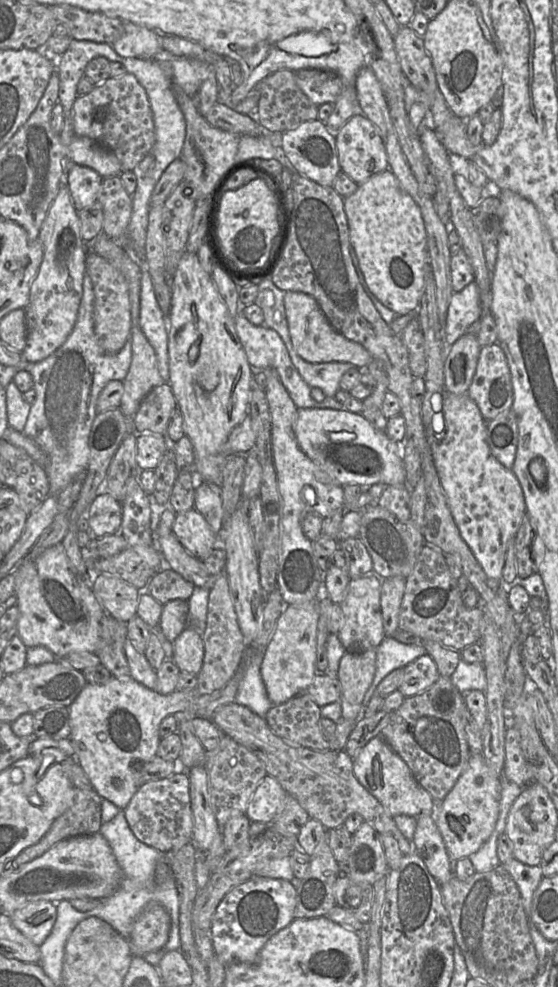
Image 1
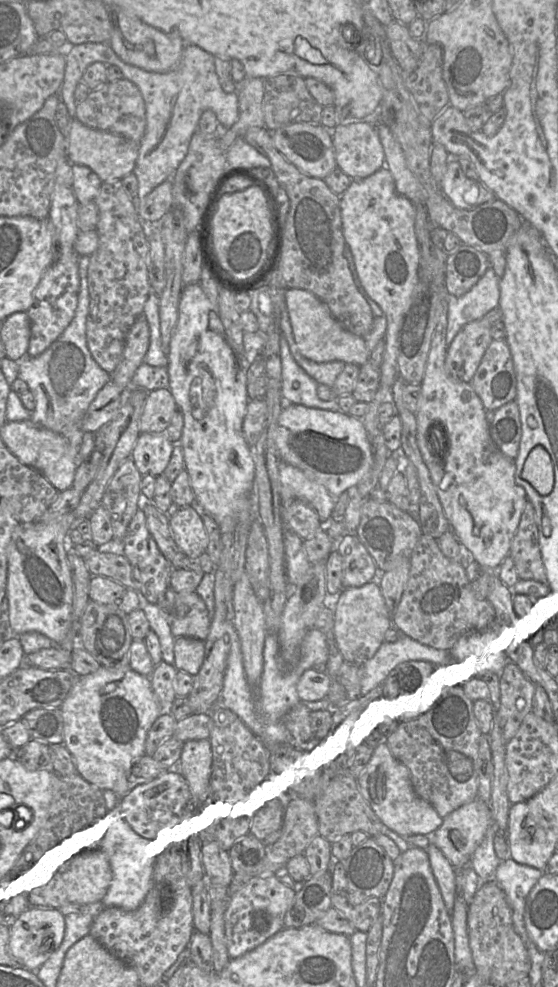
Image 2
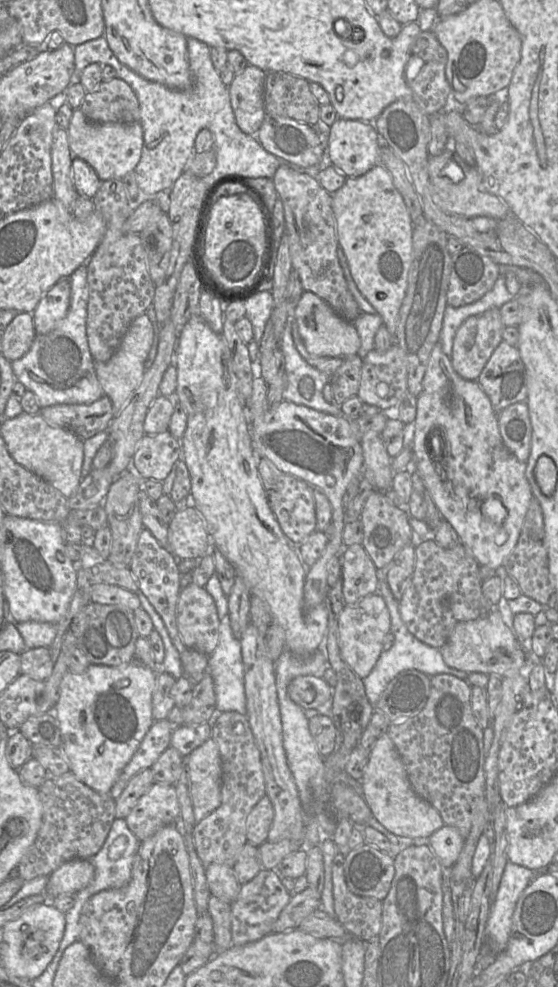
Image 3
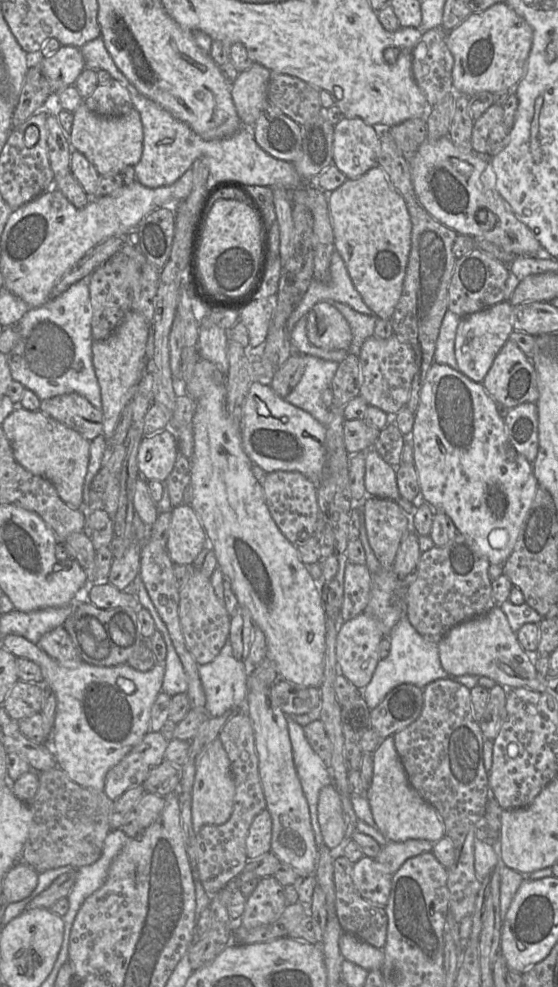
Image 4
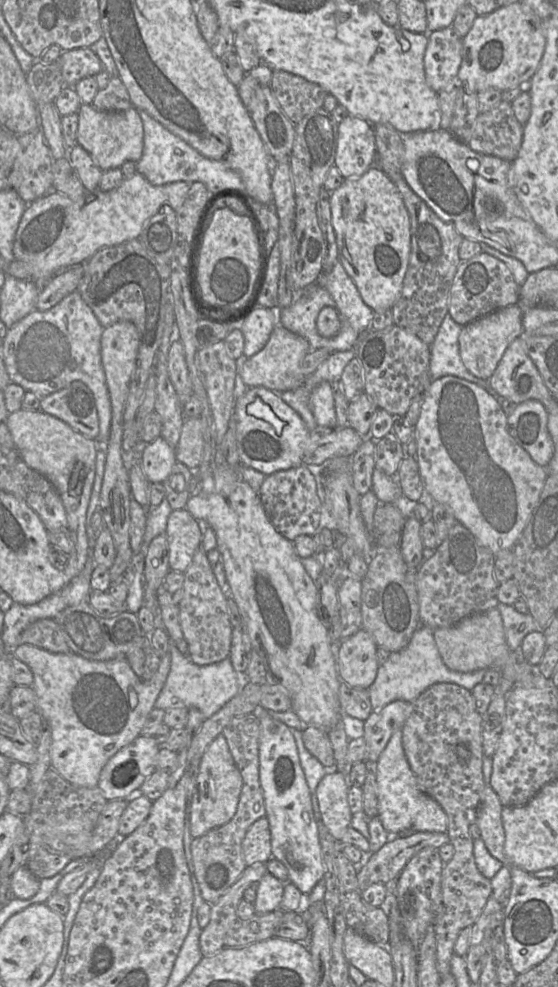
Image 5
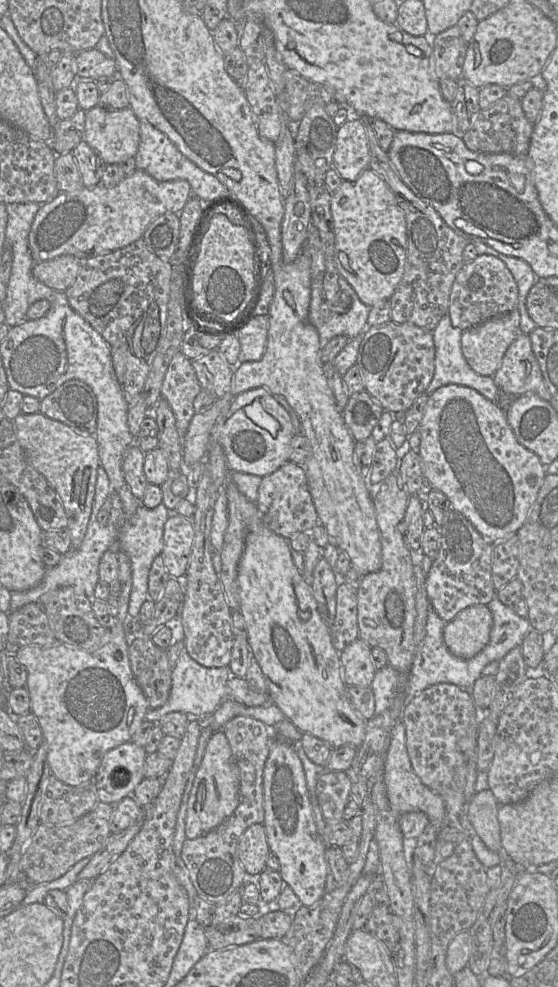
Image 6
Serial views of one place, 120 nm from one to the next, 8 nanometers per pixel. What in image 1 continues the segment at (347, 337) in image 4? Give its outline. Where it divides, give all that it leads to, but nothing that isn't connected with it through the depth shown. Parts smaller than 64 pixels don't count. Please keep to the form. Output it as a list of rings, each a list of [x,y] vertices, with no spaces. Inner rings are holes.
[[[286,291],[284,307],[293,347],[305,361],[309,363],[346,362],[364,371],[373,359],[360,343],[348,340],[331,326],[312,296],[303,292]]]

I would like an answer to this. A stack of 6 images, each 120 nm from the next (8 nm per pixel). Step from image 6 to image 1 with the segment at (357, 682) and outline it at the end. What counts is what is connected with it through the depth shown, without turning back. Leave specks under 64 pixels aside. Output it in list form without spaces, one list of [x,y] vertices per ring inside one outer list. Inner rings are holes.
[[[375,573],[351,579],[346,595],[339,604],[344,615],[344,624],[337,634],[347,652],[376,650],[384,640],[383,618],[381,612],[381,584],[383,578]]]

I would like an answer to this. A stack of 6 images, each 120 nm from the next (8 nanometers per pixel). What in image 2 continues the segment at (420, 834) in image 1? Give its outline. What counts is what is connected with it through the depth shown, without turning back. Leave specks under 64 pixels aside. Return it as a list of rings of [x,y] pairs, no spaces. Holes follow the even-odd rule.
[[[429,843],[425,849],[430,867],[441,892],[446,910],[450,915],[456,898],[454,867],[434,844]]]

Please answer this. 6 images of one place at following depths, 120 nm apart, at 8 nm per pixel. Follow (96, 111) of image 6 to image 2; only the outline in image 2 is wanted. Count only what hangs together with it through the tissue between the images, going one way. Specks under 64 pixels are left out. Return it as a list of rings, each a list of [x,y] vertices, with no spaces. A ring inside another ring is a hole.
[[[71,118],[66,132],[67,158],[72,164],[90,168],[102,182],[121,180],[133,172],[138,156],[138,144],[112,132],[93,129]]]

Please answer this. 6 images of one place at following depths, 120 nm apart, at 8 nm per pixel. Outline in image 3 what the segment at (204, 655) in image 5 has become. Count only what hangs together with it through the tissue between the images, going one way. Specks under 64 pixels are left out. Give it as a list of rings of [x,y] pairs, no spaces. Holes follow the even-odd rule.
[[[190,583],[179,593],[176,623],[184,645],[210,656],[219,642],[217,608],[205,587]]]

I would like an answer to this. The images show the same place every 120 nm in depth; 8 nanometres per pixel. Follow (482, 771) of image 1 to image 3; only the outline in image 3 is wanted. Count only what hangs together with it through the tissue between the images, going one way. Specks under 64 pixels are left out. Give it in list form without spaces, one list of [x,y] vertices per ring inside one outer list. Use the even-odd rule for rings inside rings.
[[[445,825],[429,837],[429,846],[442,866],[450,869],[463,849],[464,840],[455,827]]]

